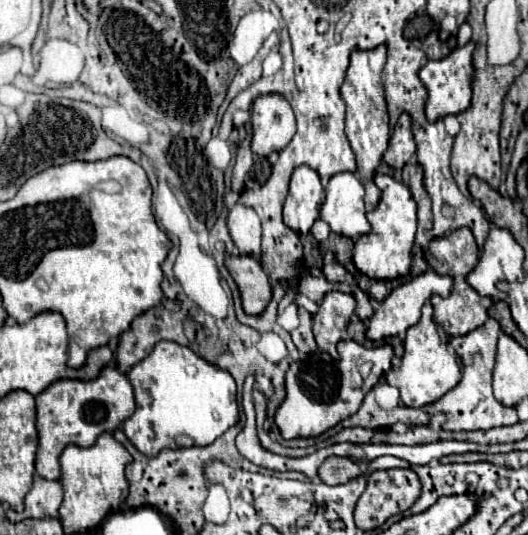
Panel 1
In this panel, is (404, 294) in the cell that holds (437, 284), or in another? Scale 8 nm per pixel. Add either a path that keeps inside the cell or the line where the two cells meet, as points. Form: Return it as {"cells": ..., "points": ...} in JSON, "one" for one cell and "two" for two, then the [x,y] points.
{"cells":"one","points":[[420,286]]}

